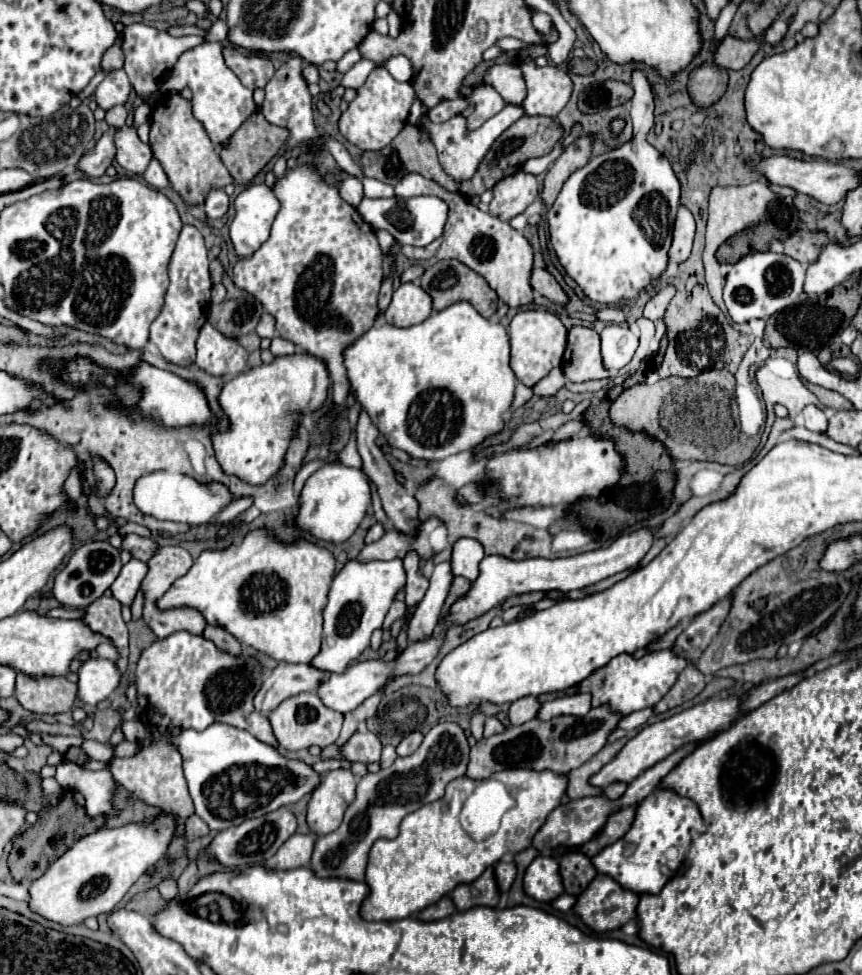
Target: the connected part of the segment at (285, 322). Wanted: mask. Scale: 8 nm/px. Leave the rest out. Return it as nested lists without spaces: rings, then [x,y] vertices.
[[[303,165],[303,167],[297,167],[297,169],[291,169],[285,173],[285,177],[277,179],[275,181],[275,187],[273,187],[273,193],[279,197],[281,201],[281,209],[277,213],[277,219],[275,219],[275,225],[271,227],[271,237],[251,255],[251,257],[243,257],[235,263],[233,267],[233,281],[239,289],[245,289],[247,293],[251,293],[255,299],[259,299],[263,303],[263,307],[275,317],[277,321],[277,331],[283,339],[289,339],[293,341],[295,345],[303,347],[307,353],[319,357],[319,359],[325,359],[325,363],[329,365],[329,371],[331,371],[331,383],[333,383],[333,391],[331,391],[331,401],[335,405],[343,405],[347,395],[349,395],[349,381],[347,381],[347,373],[345,373],[345,367],[343,367],[343,349],[355,341],[355,337],[363,335],[375,321],[377,317],[377,295],[379,295],[379,287],[381,287],[381,281],[383,281],[383,269],[381,269],[381,247],[377,243],[377,237],[375,237],[375,231],[371,229],[371,225],[367,225],[363,221],[363,217],[359,217],[359,211],[355,207],[351,207],[349,203],[345,203],[341,197],[339,197],[339,191],[337,187],[333,185],[327,185],[321,181],[321,177],[317,173],[311,171],[311,165]]]

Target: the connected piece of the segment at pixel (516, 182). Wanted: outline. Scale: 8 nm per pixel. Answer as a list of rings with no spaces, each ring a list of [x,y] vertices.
[[[519,171],[513,177],[505,177],[493,187],[493,201],[489,203],[489,213],[501,221],[509,221],[511,217],[523,213],[537,195],[537,177]]]

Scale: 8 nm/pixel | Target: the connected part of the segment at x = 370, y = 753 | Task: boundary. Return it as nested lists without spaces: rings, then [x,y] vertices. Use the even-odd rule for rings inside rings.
[[[355,731],[341,747],[339,747],[341,757],[349,761],[361,761],[361,763],[373,763],[379,761],[381,757],[381,743],[379,737],[371,731],[361,733]]]

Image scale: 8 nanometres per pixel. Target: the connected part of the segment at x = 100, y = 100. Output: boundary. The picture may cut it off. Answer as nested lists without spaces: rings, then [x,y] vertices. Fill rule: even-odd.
[[[119,69],[119,71],[107,73],[105,79],[99,83],[95,91],[95,101],[101,109],[107,111],[115,105],[125,105],[125,101],[129,99],[129,93],[131,93],[129,77],[123,69]]]

